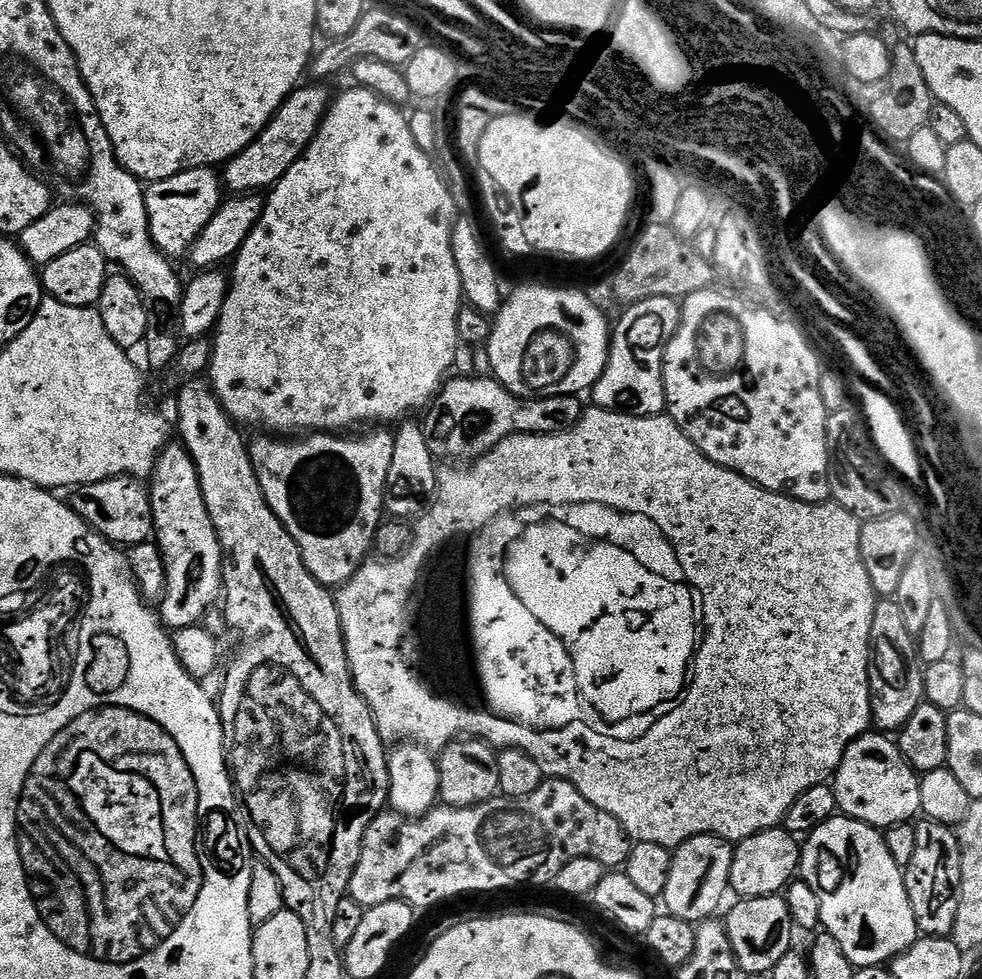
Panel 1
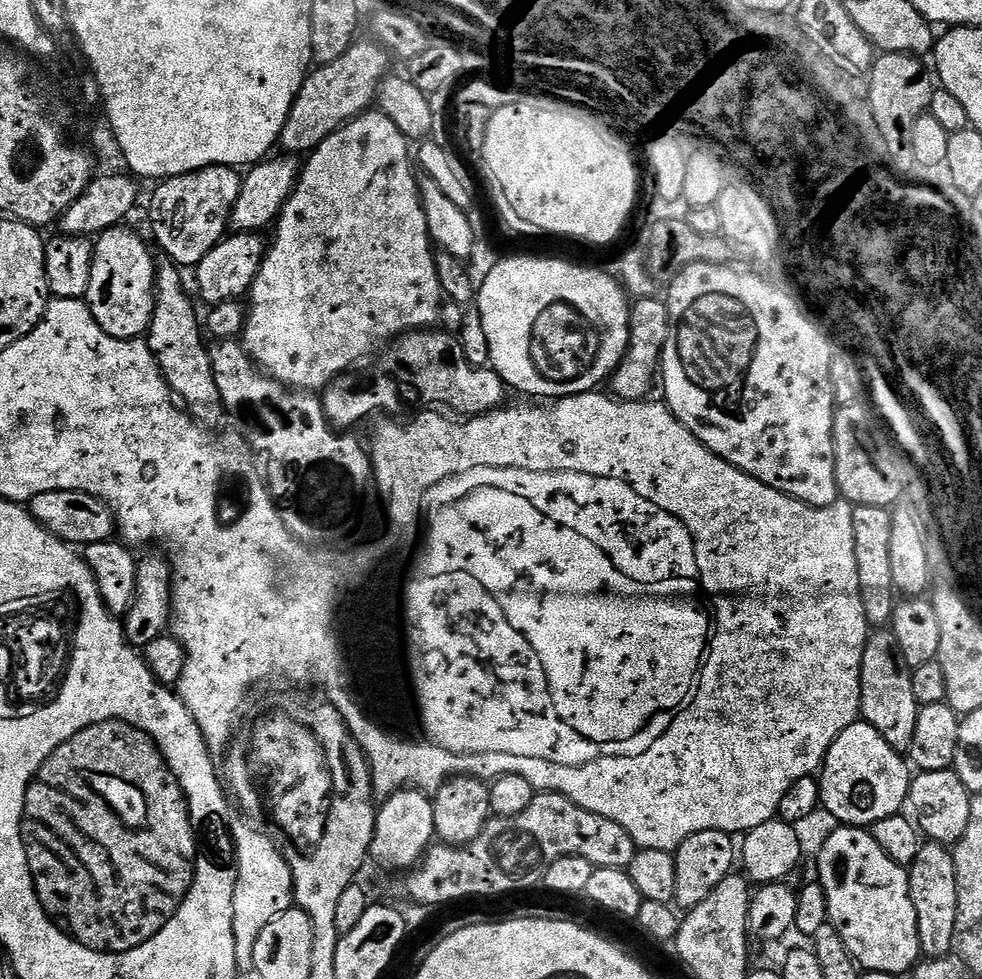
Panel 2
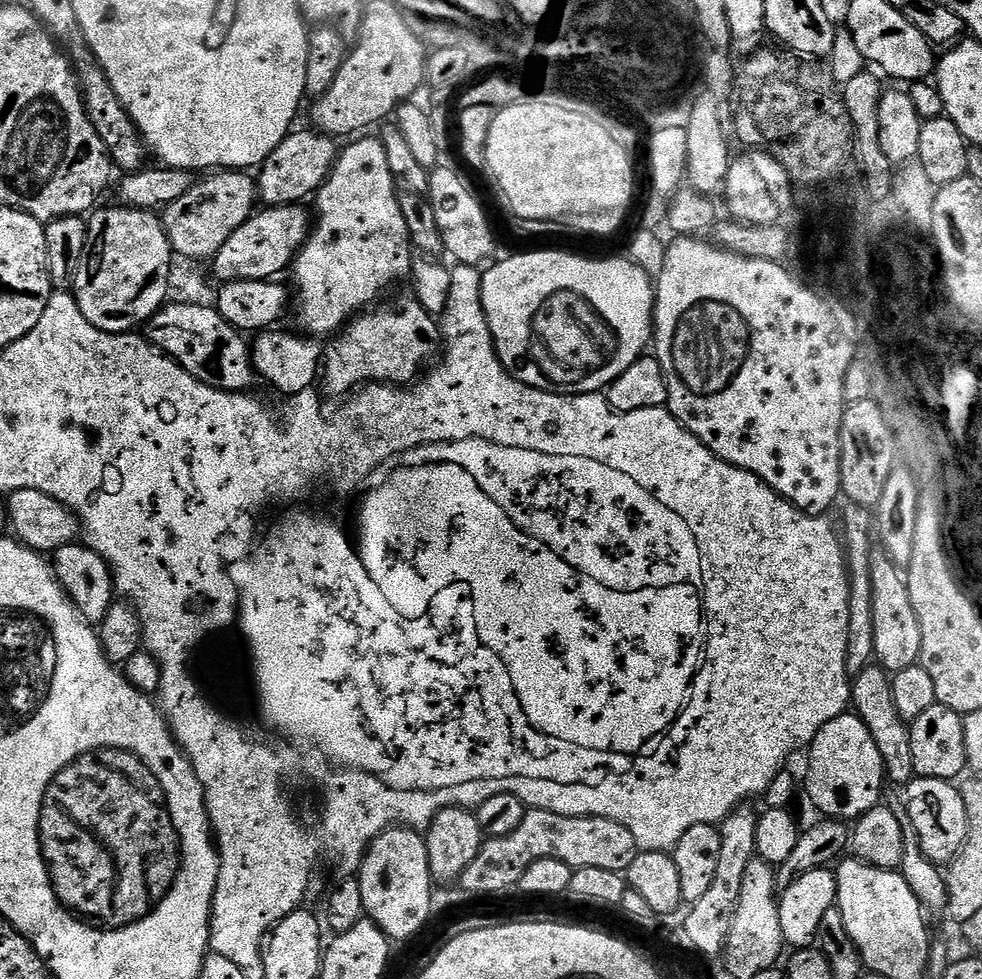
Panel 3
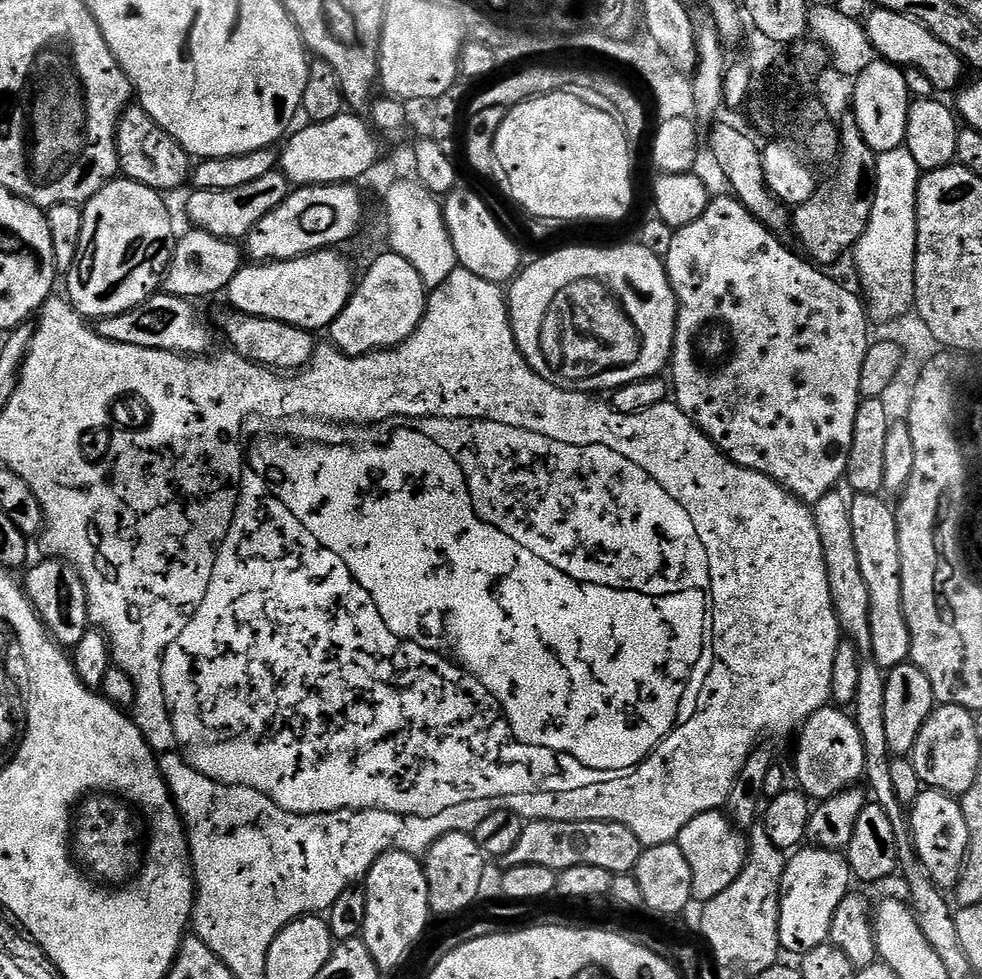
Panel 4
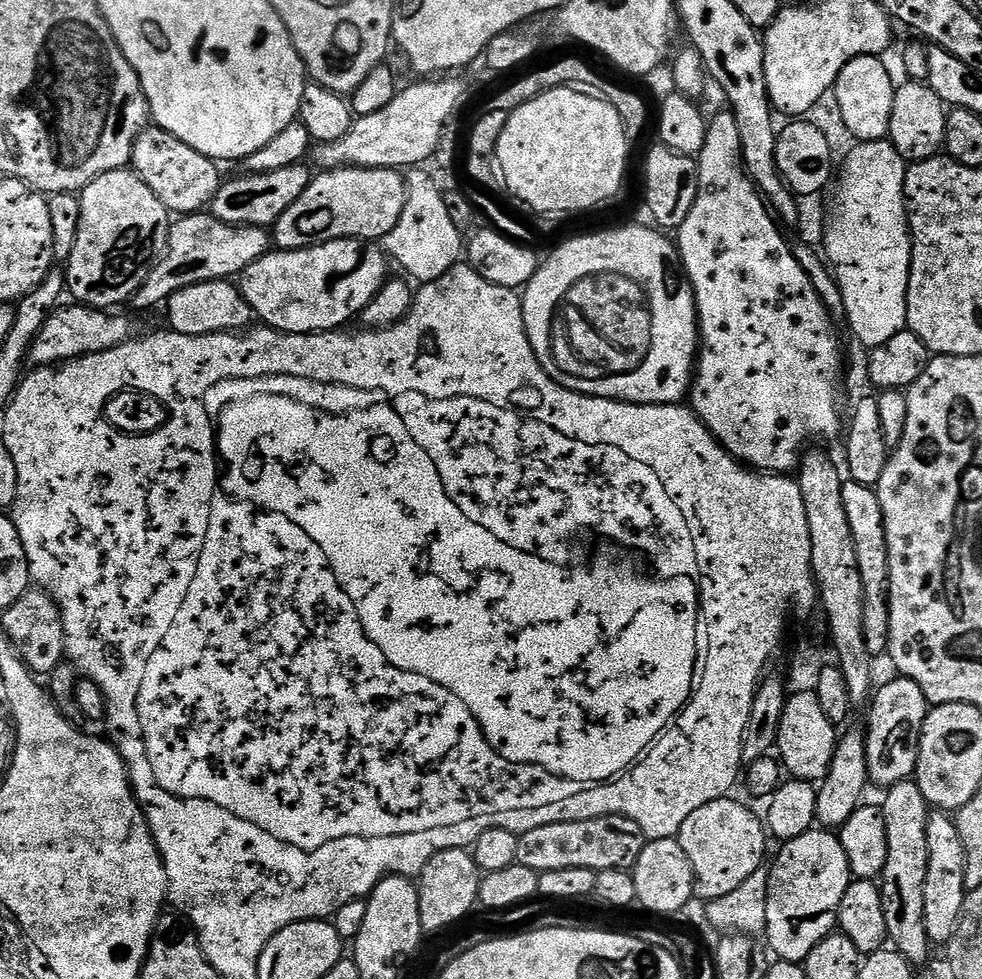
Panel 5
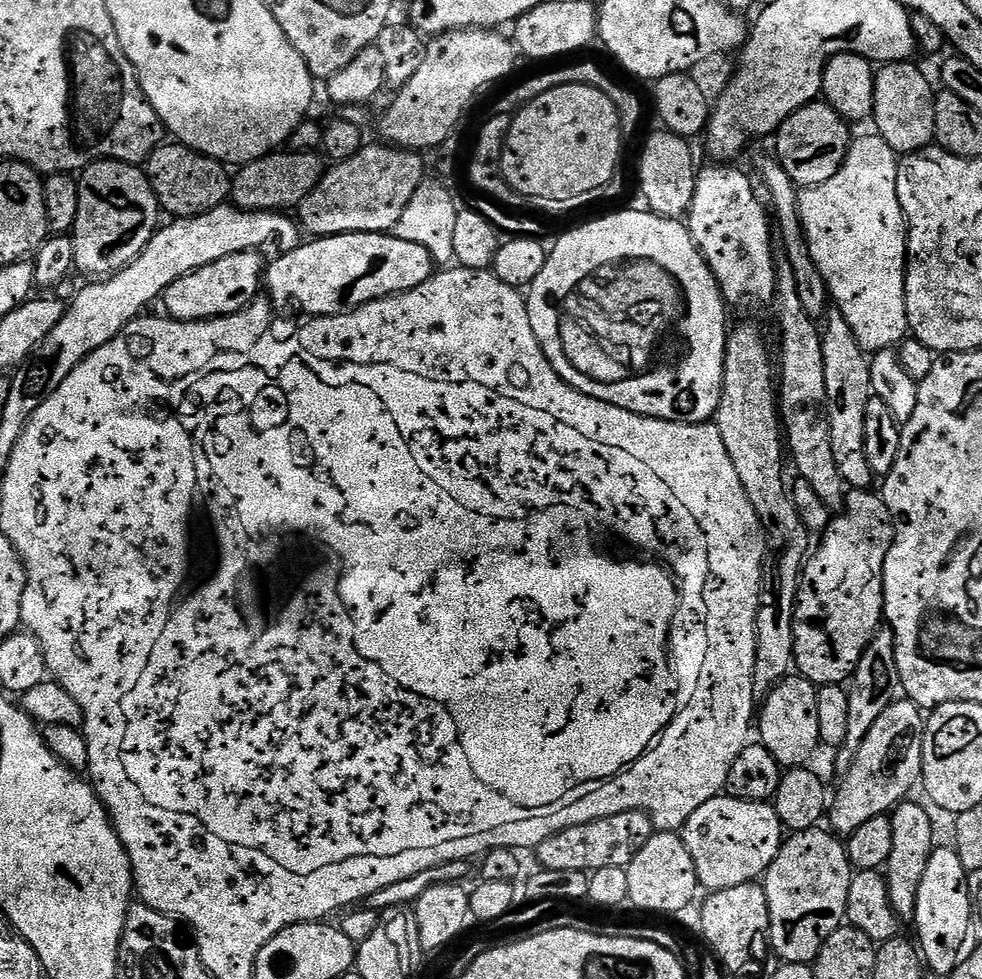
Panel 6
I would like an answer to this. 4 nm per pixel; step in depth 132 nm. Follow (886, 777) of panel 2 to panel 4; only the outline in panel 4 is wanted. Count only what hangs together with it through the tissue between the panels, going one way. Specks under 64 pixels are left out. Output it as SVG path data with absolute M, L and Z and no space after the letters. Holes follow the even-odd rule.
M836 706L819 708L813 716L808 717L799 729L800 741L796 744L796 780L805 796L813 801L828 800L834 794L844 792L847 788L859 785L865 779L864 774L864 747L862 734L858 730L855 719L848 716L847 711Z

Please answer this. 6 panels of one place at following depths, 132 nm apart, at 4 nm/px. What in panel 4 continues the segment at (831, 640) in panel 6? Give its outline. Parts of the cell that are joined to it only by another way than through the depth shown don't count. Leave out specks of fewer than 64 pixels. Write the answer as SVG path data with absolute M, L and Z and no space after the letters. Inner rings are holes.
M883 495L851 497L850 526L854 529L854 550L858 550L858 566L870 590L871 659L881 668L891 670L910 657L910 630L904 621L902 606L902 558L898 550L898 522L893 505Z

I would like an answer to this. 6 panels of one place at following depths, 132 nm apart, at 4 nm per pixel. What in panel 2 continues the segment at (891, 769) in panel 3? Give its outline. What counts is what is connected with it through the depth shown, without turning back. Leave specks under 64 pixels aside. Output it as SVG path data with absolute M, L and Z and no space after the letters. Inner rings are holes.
M891 630L871 633L862 654L860 671L860 714L863 723L874 726L895 752L908 754L914 742L914 726L918 726L921 704L914 698L912 673L900 657L900 649Z

